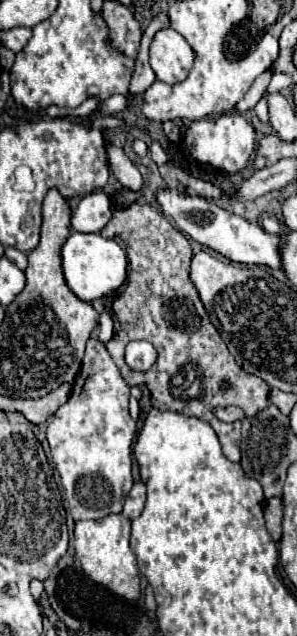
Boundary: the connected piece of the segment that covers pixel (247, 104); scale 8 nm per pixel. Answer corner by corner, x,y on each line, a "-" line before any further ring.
271,70
263,72
261,76
257,76
257,80
251,84
249,92
245,94
245,98
235,106
235,110
237,110
237,112
253,110
253,106
261,100
261,96
263,96
263,92
265,92
265,88
269,86
269,80
271,80

